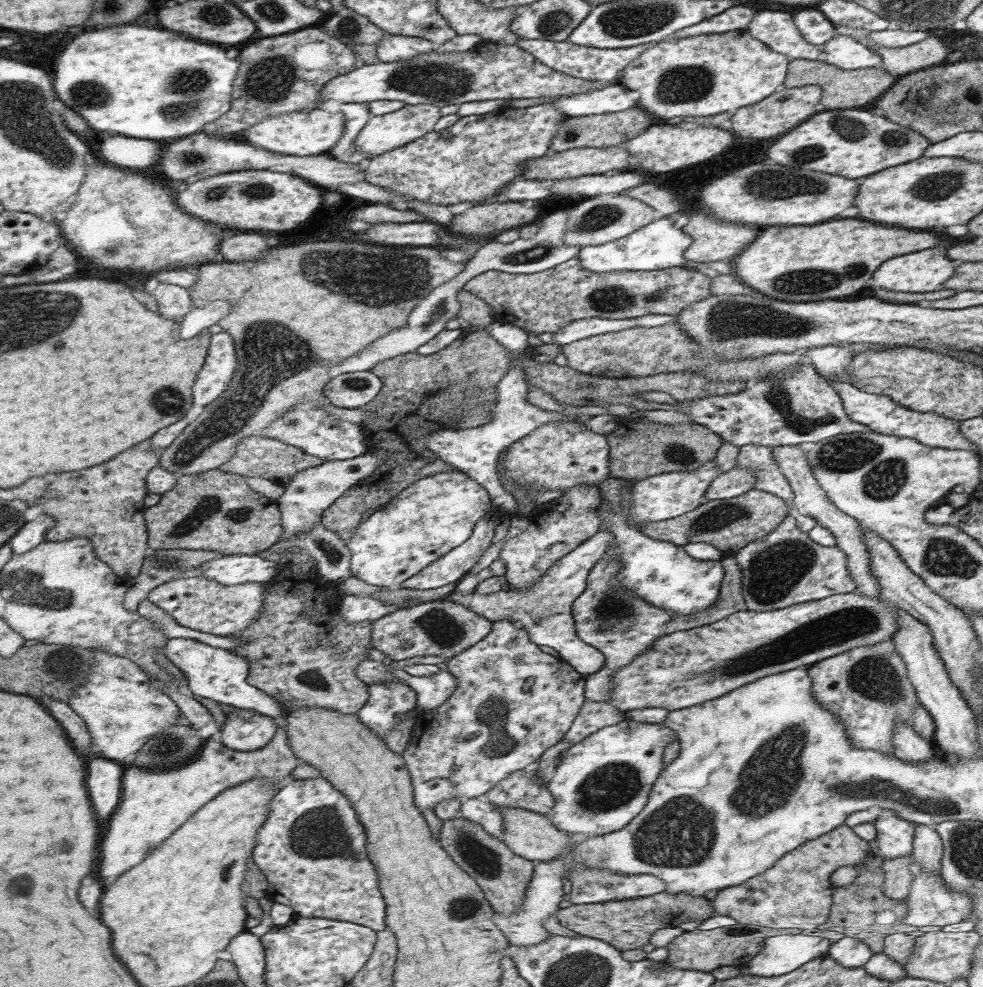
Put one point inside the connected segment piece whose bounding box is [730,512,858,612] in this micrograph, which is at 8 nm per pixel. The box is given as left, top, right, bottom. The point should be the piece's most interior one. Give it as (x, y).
(787, 567)

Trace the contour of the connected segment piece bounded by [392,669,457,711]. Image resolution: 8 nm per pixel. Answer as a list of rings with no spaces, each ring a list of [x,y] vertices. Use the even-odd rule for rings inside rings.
[[[405,669],[392,671],[396,680],[410,684],[410,688],[418,688],[418,710],[428,711],[442,706],[446,699],[456,691],[457,679],[452,673],[441,670],[432,675],[417,677],[406,673]]]

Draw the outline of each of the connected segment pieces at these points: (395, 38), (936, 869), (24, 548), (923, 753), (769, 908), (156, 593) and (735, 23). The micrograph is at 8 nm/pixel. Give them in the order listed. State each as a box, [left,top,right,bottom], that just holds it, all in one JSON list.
[[375,33,437,63],[911,824,943,875],[9,514,58,554],[893,721,934,764],[711,825,871,931],[149,577,270,637],[662,4,756,40]]

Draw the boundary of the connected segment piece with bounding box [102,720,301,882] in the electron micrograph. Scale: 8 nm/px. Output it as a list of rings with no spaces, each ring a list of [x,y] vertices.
[[[286,720],[280,722],[278,734],[274,740],[262,750],[255,752],[241,752],[229,748],[224,742],[219,743],[207,740],[206,750],[201,753],[201,758],[195,762],[176,768],[162,768],[160,772],[154,772],[154,768],[130,768],[124,778],[124,794],[122,802],[110,822],[108,822],[108,834],[102,843],[102,876],[104,880],[118,880],[122,874],[132,870],[134,866],[142,864],[155,848],[164,844],[168,838],[178,832],[200,808],[204,808],[208,802],[212,802],[216,796],[229,791],[230,788],[244,784],[248,780],[258,778],[270,778],[274,784],[283,784],[291,780],[291,775],[298,768],[301,760],[290,744],[290,732],[286,727]]]

